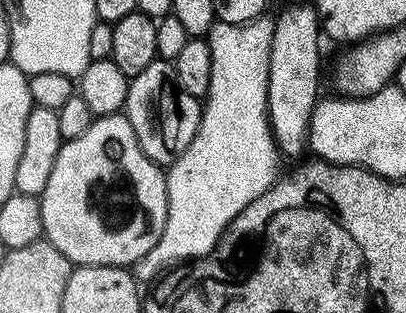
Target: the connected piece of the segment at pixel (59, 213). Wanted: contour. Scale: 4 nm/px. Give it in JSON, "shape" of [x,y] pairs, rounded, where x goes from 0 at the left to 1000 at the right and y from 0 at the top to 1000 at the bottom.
{"shape":[[[303,364],[251,367],[224,390],[200,431],[180,444],[175,435],[150,466],[133,553],[123,553],[123,578],[113,578],[113,604],[96,626],[106,760],[182,847],[313,856],[357,821],[399,754],[411,693],[409,559],[345,473],[323,393]]]}

